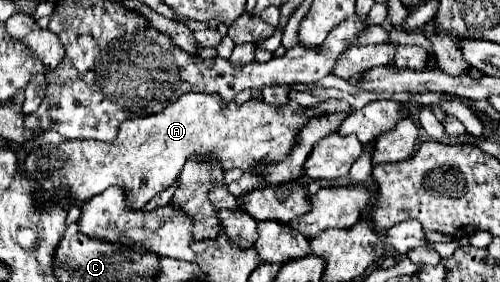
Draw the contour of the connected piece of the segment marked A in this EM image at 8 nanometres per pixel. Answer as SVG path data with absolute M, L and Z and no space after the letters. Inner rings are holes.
M185 94L181 98L177 98L173 104L169 104L163 112L159 114L151 114L145 118L131 118L127 122L123 122L119 126L119 134L113 142L99 142L99 140L65 140L61 144L43 144L39 148L35 148L23 164L23 170L29 172L29 176L35 174L47 174L47 178L41 180L41 176L37 176L39 186L45 192L55 194L61 186L67 186L67 196L77 196L79 202L89 200L95 194L101 194L105 188L109 186L119 186L125 190L127 194L127 204L129 208L143 208L155 194L163 192L167 186L171 186L179 174L181 174L181 166L185 164L185 158L189 158L191 154L207 154L213 152L217 160L221 160L223 170L235 168L239 166L243 172L247 172L249 168L257 166L263 158L269 156L271 162L279 162L281 158L285 158L285 154L299 142L299 130L311 120L311 118L321 118L321 116L329 116L329 114L351 114L351 106L343 100L325 100L321 104L317 104L317 108L307 108L303 114L299 114L301 106L295 100L289 100L289 104L285 108L281 106L271 106L265 100L259 98L251 98L245 104L235 104L229 102L227 108L221 108L221 96L219 94ZM51 174L67 174L67 178L61 180L53 180Z

